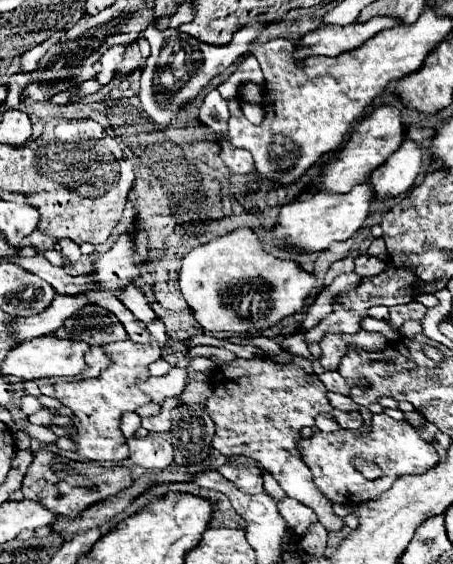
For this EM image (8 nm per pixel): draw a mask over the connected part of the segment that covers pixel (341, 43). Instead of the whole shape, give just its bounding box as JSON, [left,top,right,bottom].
[295,16,403,60]

